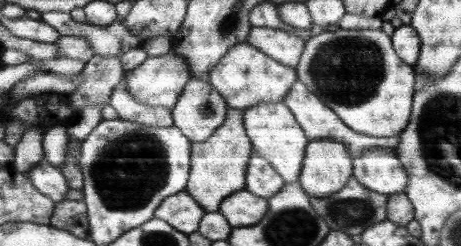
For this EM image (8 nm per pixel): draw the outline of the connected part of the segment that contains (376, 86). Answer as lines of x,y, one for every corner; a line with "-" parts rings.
326,29
308,40
300,64
294,69
299,75
298,80
307,84
317,98
332,107
340,119
357,133
373,137
397,137
411,120
417,74
414,66
406,63
396,53
392,37
381,29

